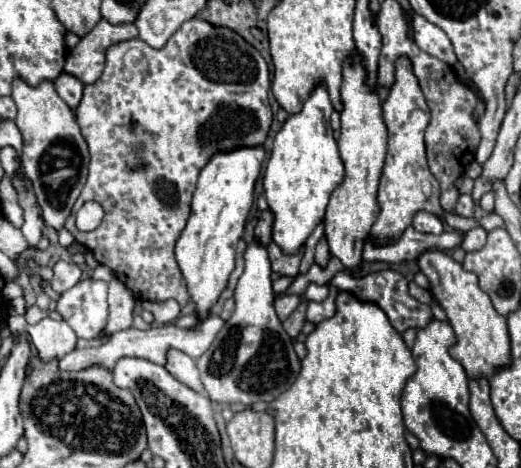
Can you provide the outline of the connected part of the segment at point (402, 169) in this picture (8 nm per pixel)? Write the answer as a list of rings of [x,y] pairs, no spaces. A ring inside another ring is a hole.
[[[399,57],[395,63],[395,83],[391,85],[389,95],[383,103],[383,119],[385,119],[385,125],[389,131],[389,143],[387,143],[387,157],[385,157],[383,173],[379,179],[379,195],[377,195],[379,215],[371,227],[371,237],[377,243],[385,245],[385,243],[397,239],[401,235],[401,231],[407,225],[411,225],[413,215],[417,211],[435,213],[451,229],[461,231],[461,233],[473,229],[475,225],[481,225],[487,231],[491,231],[495,227],[505,227],[505,221],[497,213],[489,213],[477,221],[477,219],[457,215],[455,211],[447,213],[439,205],[439,183],[433,177],[433,173],[429,171],[427,155],[425,155],[425,129],[429,125],[429,107],[425,103],[425,97],[419,89],[419,81],[413,75],[413,67],[407,57]]]

